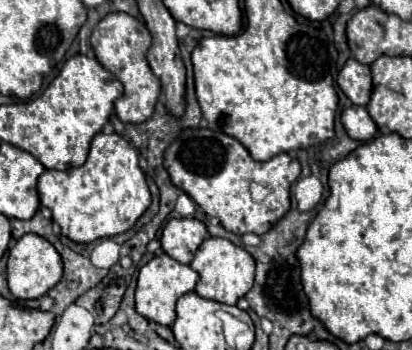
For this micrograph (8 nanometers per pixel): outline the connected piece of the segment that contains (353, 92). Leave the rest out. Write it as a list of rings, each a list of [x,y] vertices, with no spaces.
[[[354,57],[346,61],[336,79],[338,87],[348,95],[354,105],[366,105],[372,93],[372,75],[370,67],[358,63]]]

